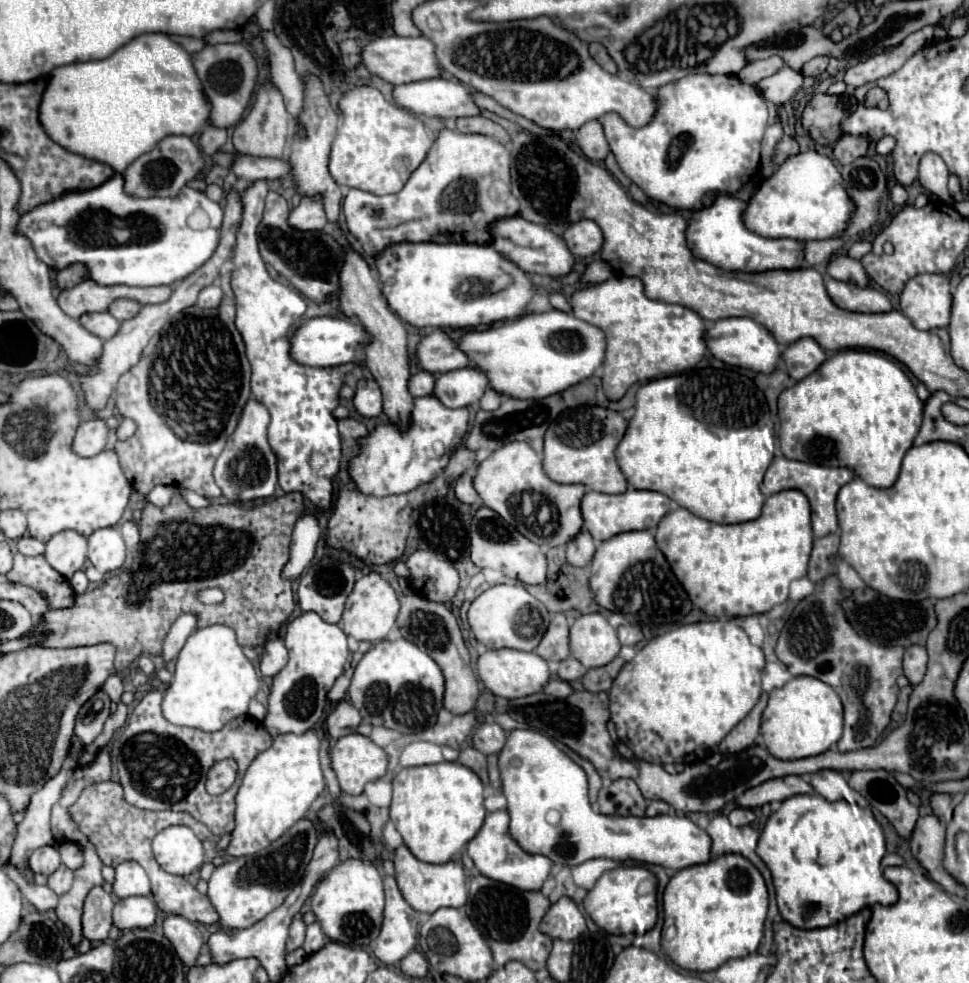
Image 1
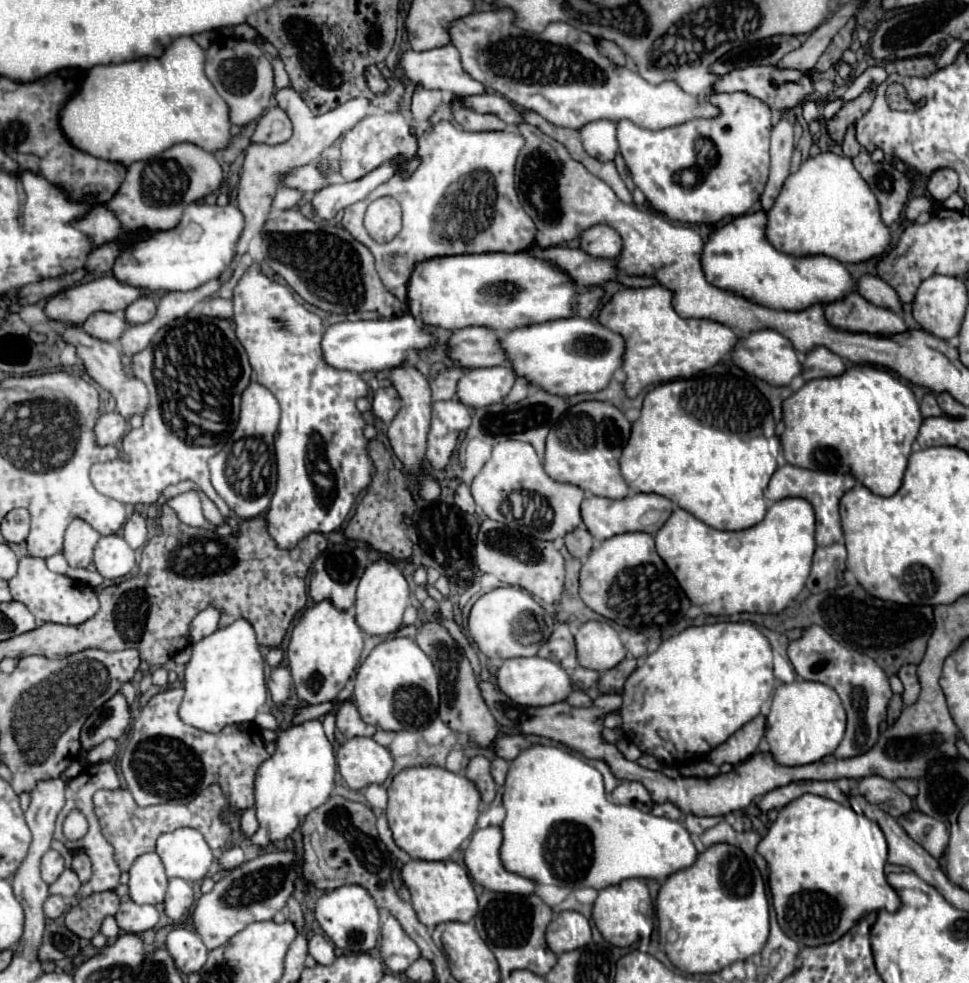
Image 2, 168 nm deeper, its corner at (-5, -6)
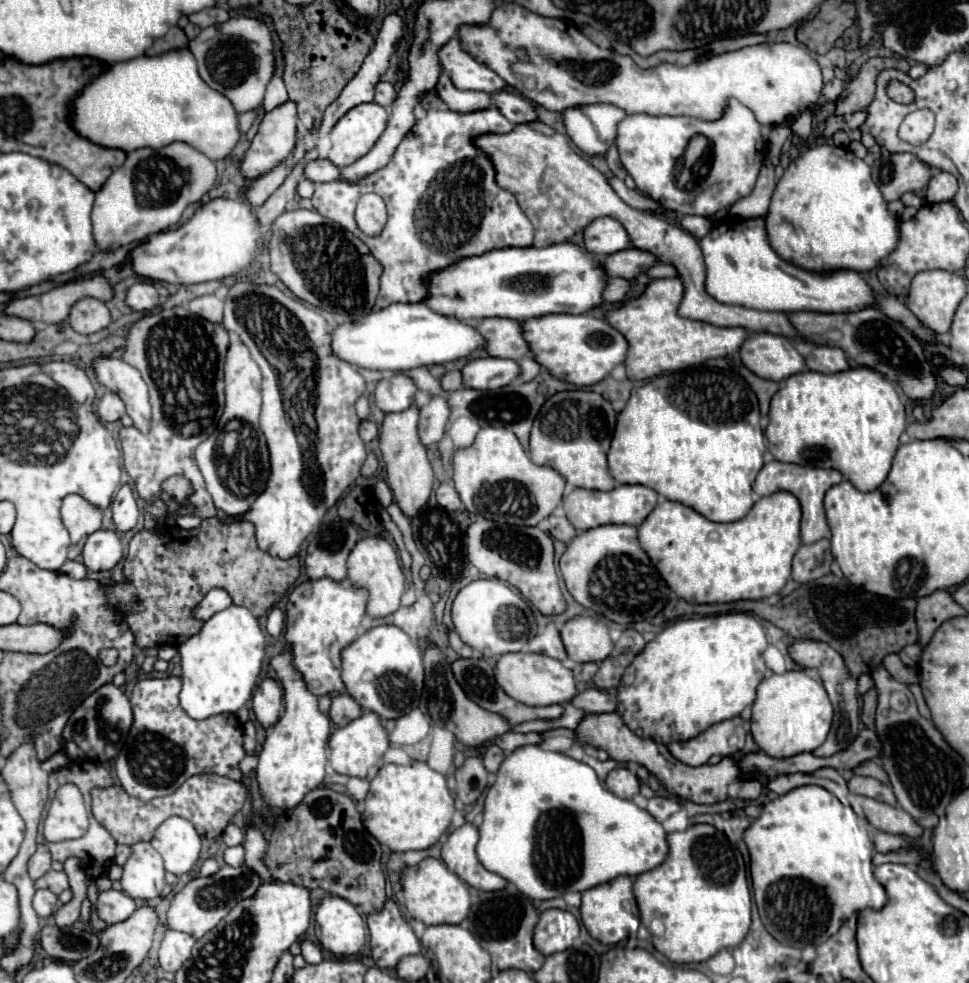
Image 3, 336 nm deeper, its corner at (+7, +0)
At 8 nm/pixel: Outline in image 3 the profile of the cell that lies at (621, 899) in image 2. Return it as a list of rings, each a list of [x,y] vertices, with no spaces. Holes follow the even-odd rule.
[[[617,876],[611,882],[599,884],[583,892],[581,920],[589,934],[603,944],[617,944],[623,938],[638,930],[640,926],[639,908],[633,896],[633,882],[629,876]]]

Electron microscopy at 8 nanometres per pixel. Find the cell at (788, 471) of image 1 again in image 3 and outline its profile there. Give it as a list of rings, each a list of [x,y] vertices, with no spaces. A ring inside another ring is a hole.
[[[773,460],[769,464],[765,464],[761,468],[761,472],[757,474],[757,480],[753,484],[753,490],[759,496],[769,496],[777,490],[787,490],[791,494],[797,496],[797,500],[801,502],[801,510],[803,510],[803,524],[801,524],[801,540],[805,544],[813,544],[821,538],[829,536],[829,526],[827,526],[827,518],[825,518],[825,510],[823,510],[823,496],[825,492],[839,484],[843,480],[843,476],[837,470],[825,470],[825,468],[809,468],[809,466],[799,466],[799,464],[785,464],[779,460]]]

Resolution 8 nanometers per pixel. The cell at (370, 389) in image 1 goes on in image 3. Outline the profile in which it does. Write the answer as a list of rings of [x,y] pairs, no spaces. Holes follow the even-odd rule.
[[[395,374],[391,378],[383,378],[377,382],[375,392],[373,392],[373,402],[385,414],[401,412],[411,406],[415,392],[417,388],[411,378],[403,374]]]

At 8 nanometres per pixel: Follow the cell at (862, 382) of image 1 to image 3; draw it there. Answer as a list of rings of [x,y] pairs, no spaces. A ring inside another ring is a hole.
[[[855,366],[837,374],[799,372],[789,376],[771,400],[769,426],[765,430],[767,448],[779,462],[793,462],[815,468],[835,468],[859,492],[871,492],[883,484],[891,470],[891,460],[905,430],[905,408],[895,386],[873,368]]]

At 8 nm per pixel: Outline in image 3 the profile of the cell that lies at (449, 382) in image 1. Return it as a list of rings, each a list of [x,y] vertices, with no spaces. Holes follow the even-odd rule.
[[[477,358],[469,360],[463,370],[463,384],[475,390],[495,390],[507,386],[519,376],[519,366],[515,360],[503,358]]]

